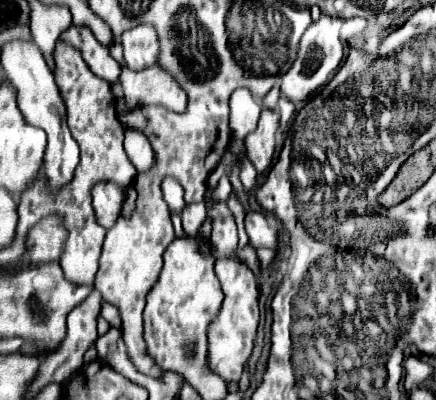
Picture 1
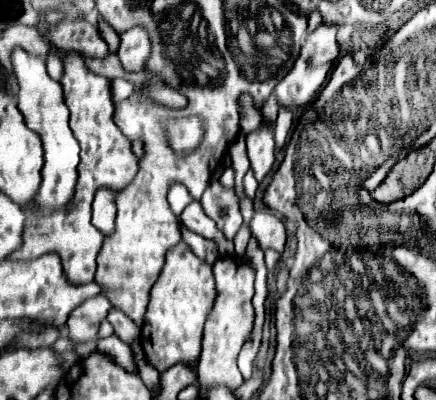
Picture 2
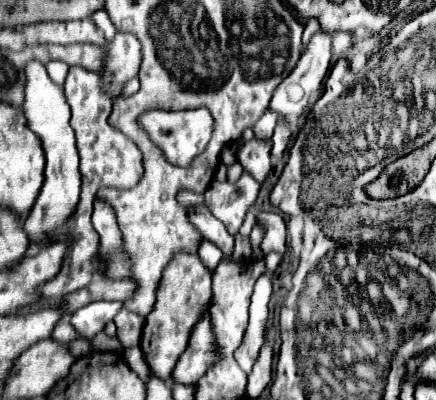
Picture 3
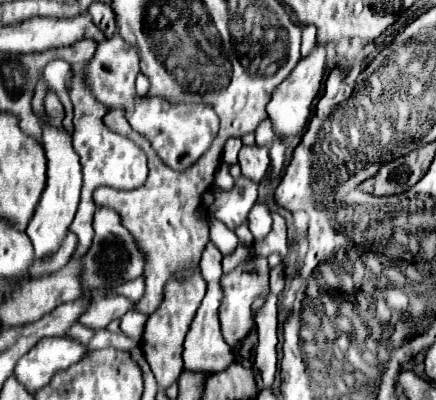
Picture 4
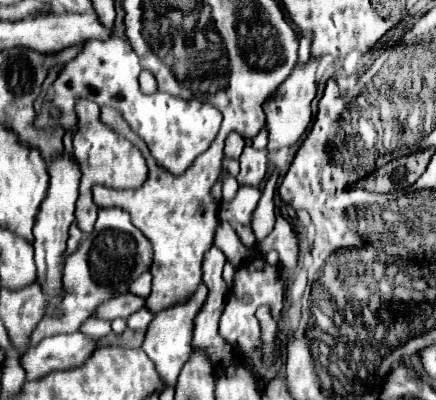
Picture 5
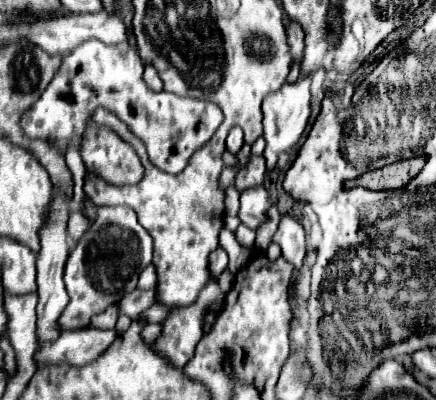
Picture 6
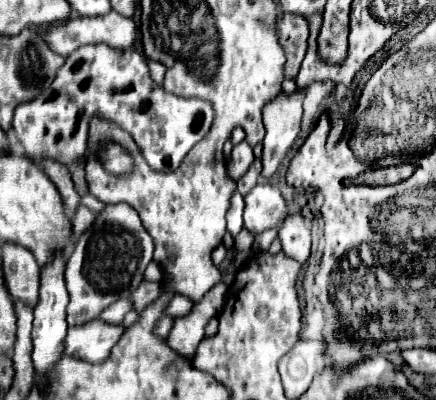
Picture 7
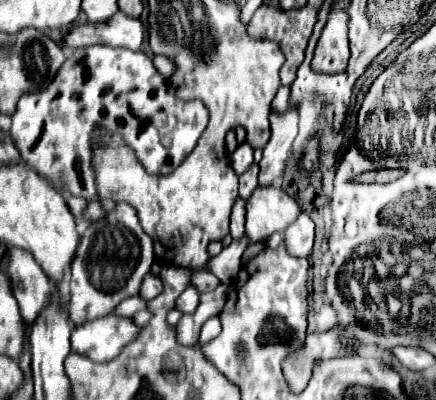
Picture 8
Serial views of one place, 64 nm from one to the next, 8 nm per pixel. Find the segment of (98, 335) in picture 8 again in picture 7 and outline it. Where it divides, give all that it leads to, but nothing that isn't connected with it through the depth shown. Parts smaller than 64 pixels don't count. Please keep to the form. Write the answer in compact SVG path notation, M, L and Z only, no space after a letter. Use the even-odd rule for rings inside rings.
M90 320L88 324L68 328L64 338L64 354L76 356L78 360L100 364L108 358L110 348L124 334L122 326L110 326L102 320Z

